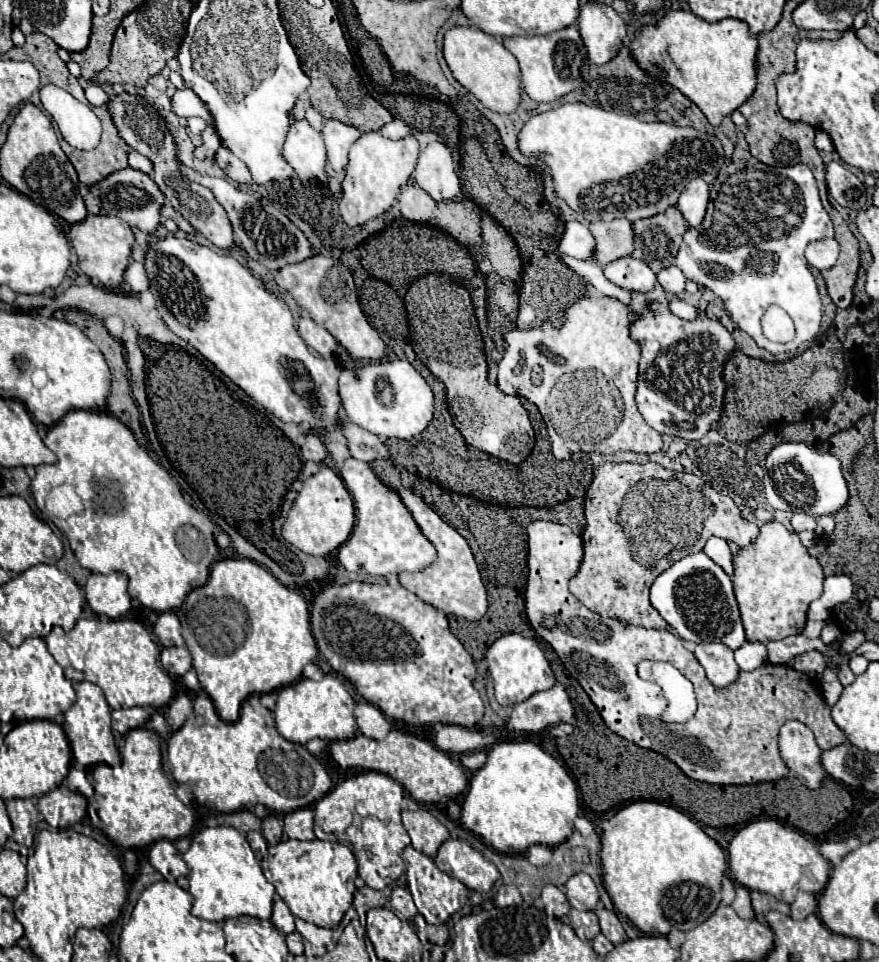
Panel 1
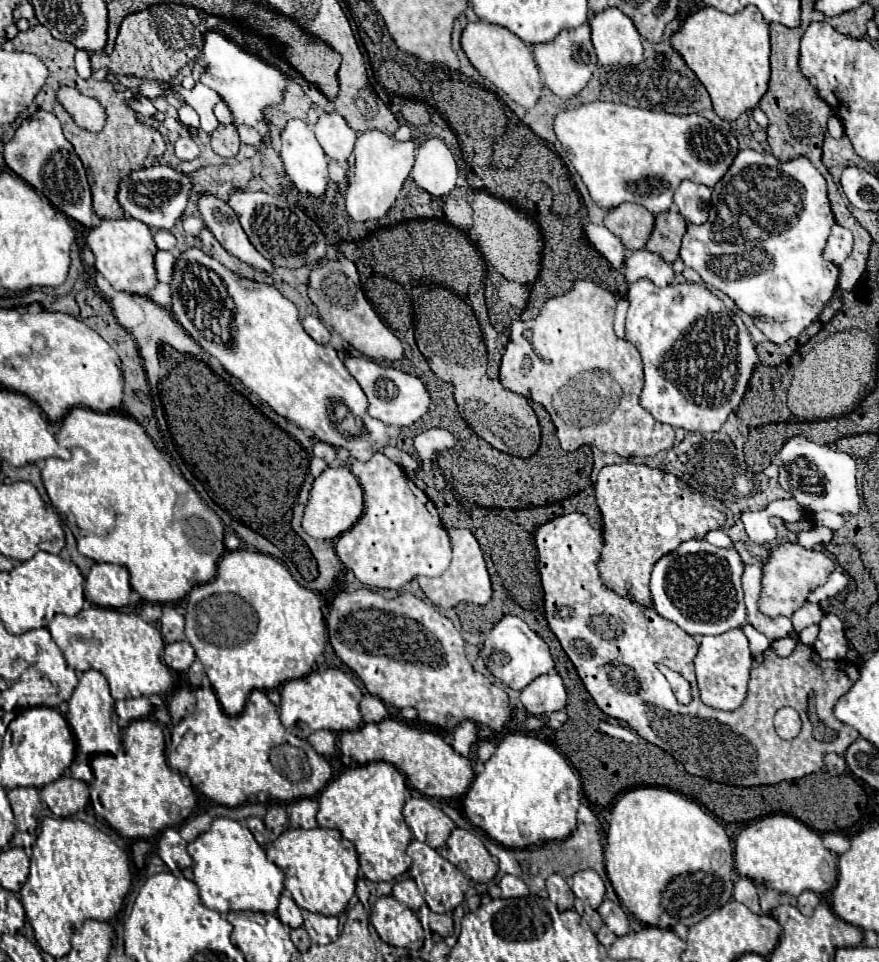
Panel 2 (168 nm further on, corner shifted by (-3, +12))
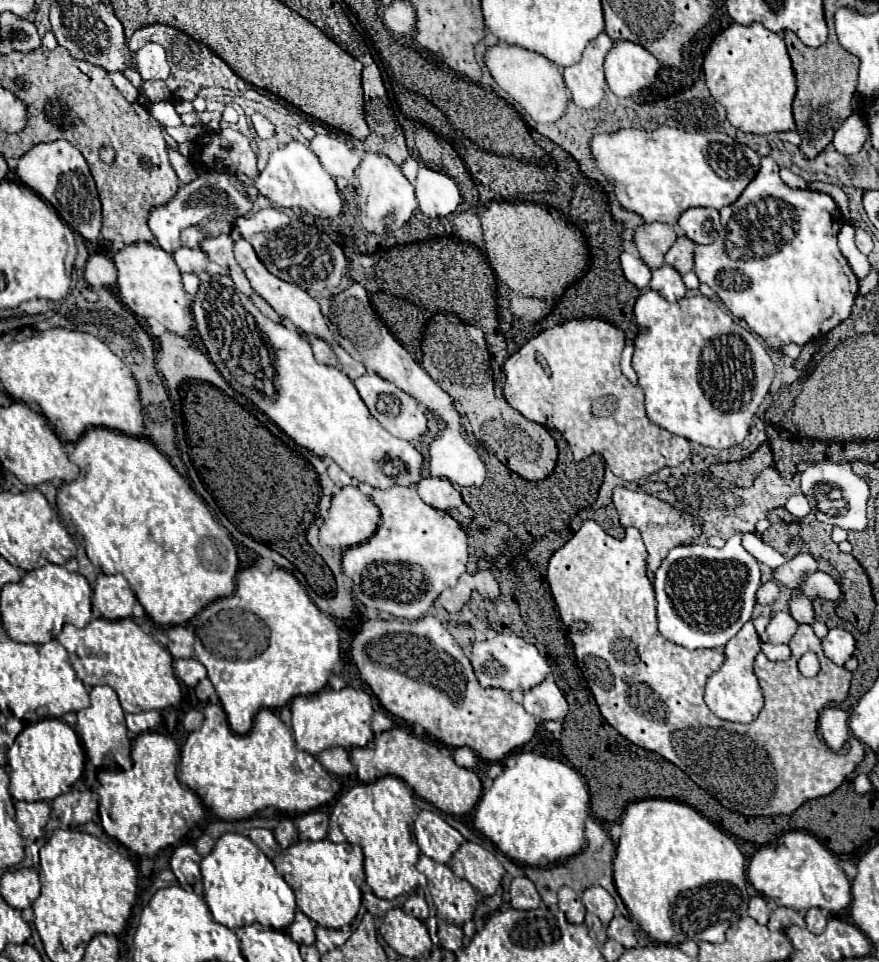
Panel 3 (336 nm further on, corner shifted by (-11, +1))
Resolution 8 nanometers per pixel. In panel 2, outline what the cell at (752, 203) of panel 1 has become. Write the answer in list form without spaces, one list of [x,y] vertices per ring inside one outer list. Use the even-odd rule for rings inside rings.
[[[744,149],[744,151],[740,151],[736,155],[736,159],[734,159],[732,167],[728,169],[728,173],[716,183],[716,187],[712,191],[712,209],[714,209],[716,217],[710,219],[708,223],[704,223],[704,225],[690,225],[684,239],[682,239],[680,257],[686,263],[686,267],[698,271],[708,287],[726,293],[738,305],[738,309],[744,311],[746,315],[754,315],[754,313],[768,315],[774,321],[774,331],[770,331],[770,341],[786,343],[790,337],[798,337],[822,313],[824,305],[832,299],[832,295],[836,291],[836,285],[838,285],[838,277],[840,277],[840,269],[836,265],[824,261],[824,257],[822,257],[824,245],[828,241],[828,233],[830,233],[832,225],[836,223],[834,215],[830,211],[830,201],[828,201],[828,193],[826,193],[826,179],[820,175],[820,171],[806,157],[798,157],[798,159],[780,163],[770,153],[758,153],[754,149]]]

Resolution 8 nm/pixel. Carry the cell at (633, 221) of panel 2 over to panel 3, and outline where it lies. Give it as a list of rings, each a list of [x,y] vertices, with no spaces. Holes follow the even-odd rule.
[[[662,222],[642,224],[634,230],[634,244],[650,270],[664,264],[664,252],[668,252],[676,238],[676,230]]]

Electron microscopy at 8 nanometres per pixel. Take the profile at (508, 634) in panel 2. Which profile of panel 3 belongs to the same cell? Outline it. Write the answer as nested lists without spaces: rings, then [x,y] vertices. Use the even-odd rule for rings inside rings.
[[[496,634],[492,640],[474,642],[470,662],[482,686],[494,686],[502,690],[528,692],[538,686],[552,670],[538,648],[516,634]]]

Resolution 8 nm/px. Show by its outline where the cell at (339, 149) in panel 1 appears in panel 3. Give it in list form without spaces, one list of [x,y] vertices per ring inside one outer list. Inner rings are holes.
[[[328,130],[316,134],[310,142],[310,148],[320,158],[324,170],[334,178],[338,178],[338,176],[352,178],[354,170],[360,164],[360,156],[348,144],[348,140],[342,138],[342,136],[330,134]]]

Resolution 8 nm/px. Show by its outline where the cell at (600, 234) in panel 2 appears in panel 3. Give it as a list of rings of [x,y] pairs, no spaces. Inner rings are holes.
[[[624,250],[620,254],[620,266],[622,266],[622,272],[624,272],[626,280],[630,280],[638,290],[646,290],[648,288],[650,272],[648,272],[648,266],[640,260],[640,256]]]

